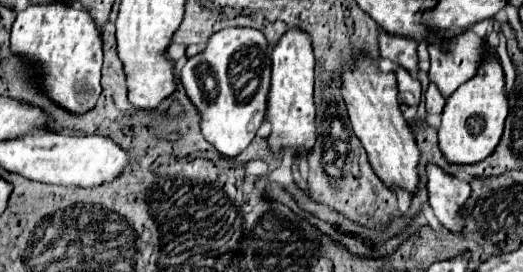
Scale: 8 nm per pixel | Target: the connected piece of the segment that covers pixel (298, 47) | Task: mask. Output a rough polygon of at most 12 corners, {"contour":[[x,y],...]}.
{"contour":[[290,28],[272,50],[272,152],[316,140],[314,48]]}

